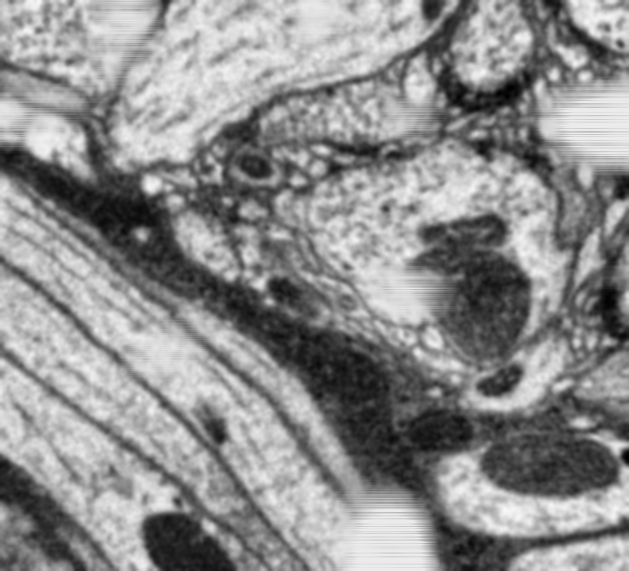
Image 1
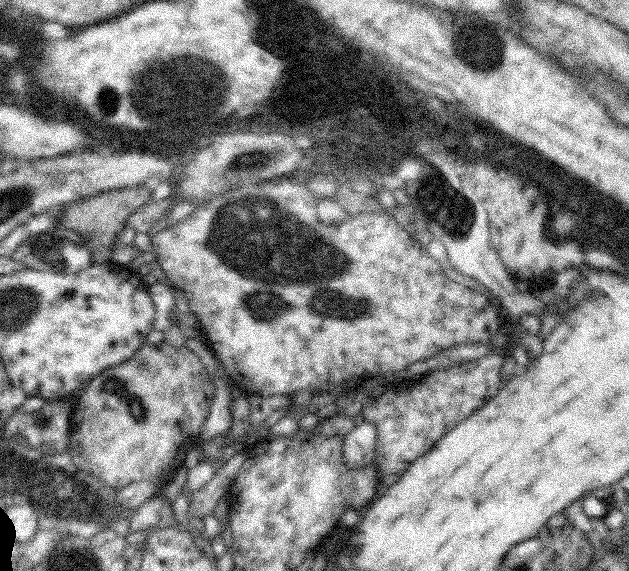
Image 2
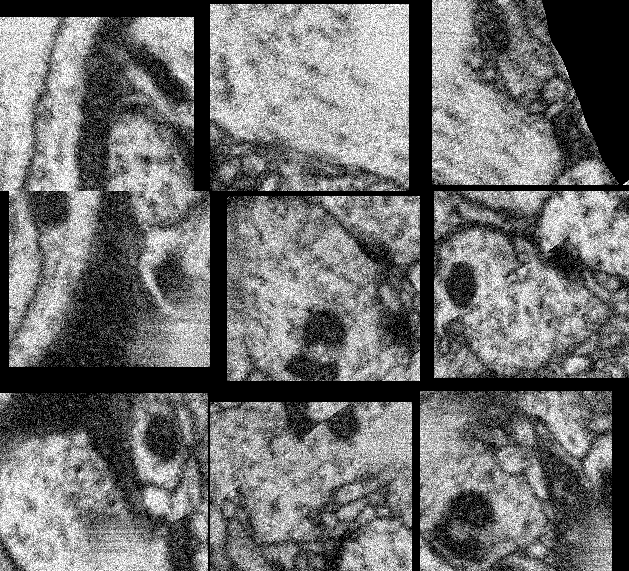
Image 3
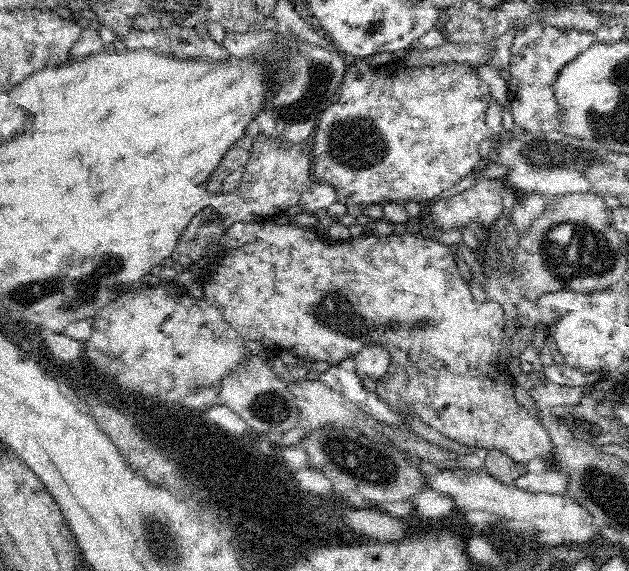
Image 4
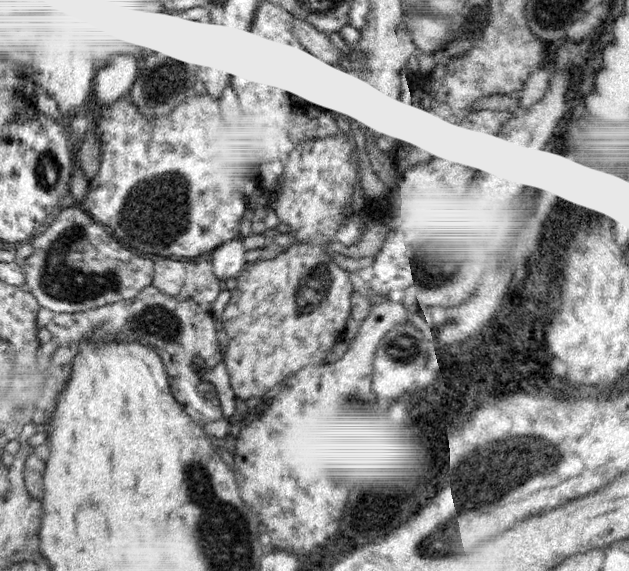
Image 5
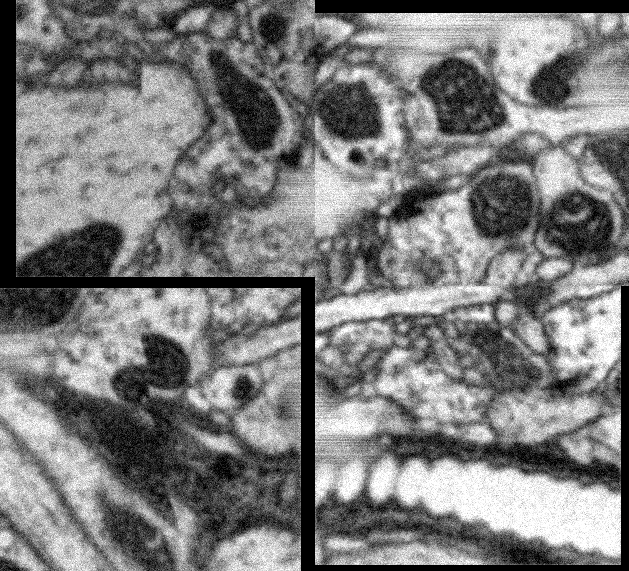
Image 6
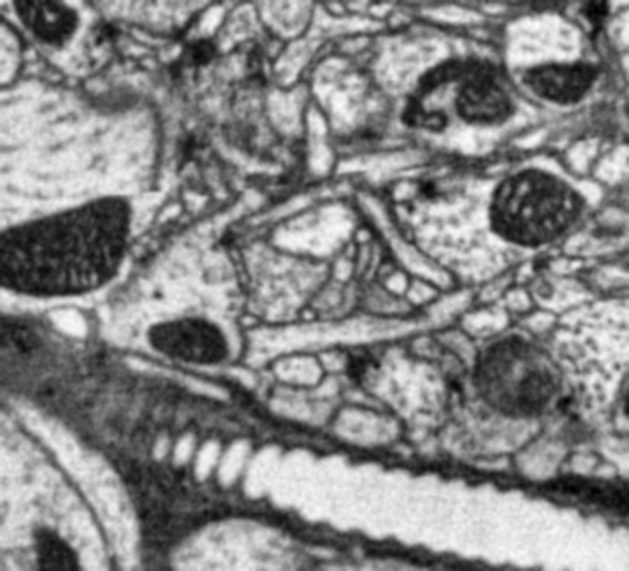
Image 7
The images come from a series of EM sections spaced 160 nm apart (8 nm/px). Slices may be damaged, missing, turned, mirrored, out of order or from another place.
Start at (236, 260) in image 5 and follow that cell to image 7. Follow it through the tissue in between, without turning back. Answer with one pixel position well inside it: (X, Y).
(317, 235)

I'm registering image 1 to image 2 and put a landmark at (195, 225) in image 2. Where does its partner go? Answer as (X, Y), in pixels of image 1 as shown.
(527, 341)

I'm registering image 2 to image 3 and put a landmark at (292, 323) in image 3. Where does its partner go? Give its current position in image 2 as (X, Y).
(388, 281)

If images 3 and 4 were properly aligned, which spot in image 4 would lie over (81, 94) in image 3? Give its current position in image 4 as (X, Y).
(62, 350)

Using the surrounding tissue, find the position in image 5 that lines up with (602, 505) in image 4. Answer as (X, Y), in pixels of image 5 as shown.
(580, 5)

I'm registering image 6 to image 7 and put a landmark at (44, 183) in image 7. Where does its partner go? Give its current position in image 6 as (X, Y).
(42, 212)

